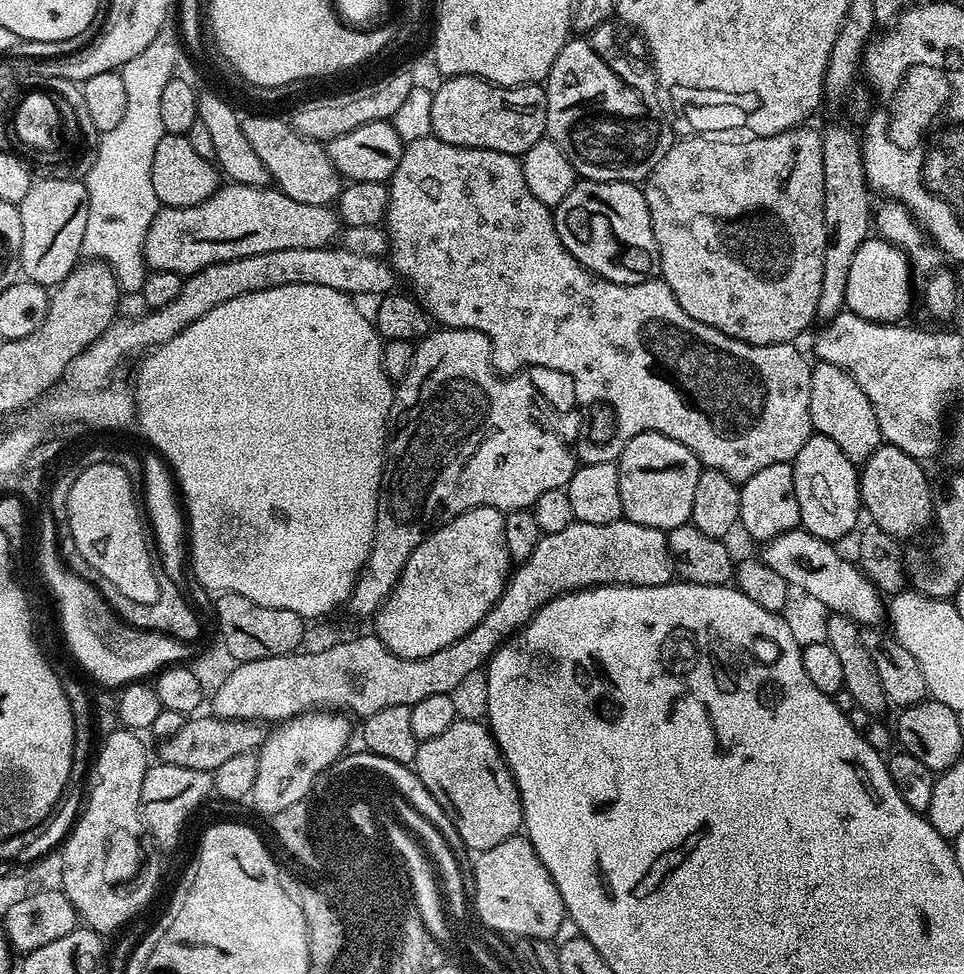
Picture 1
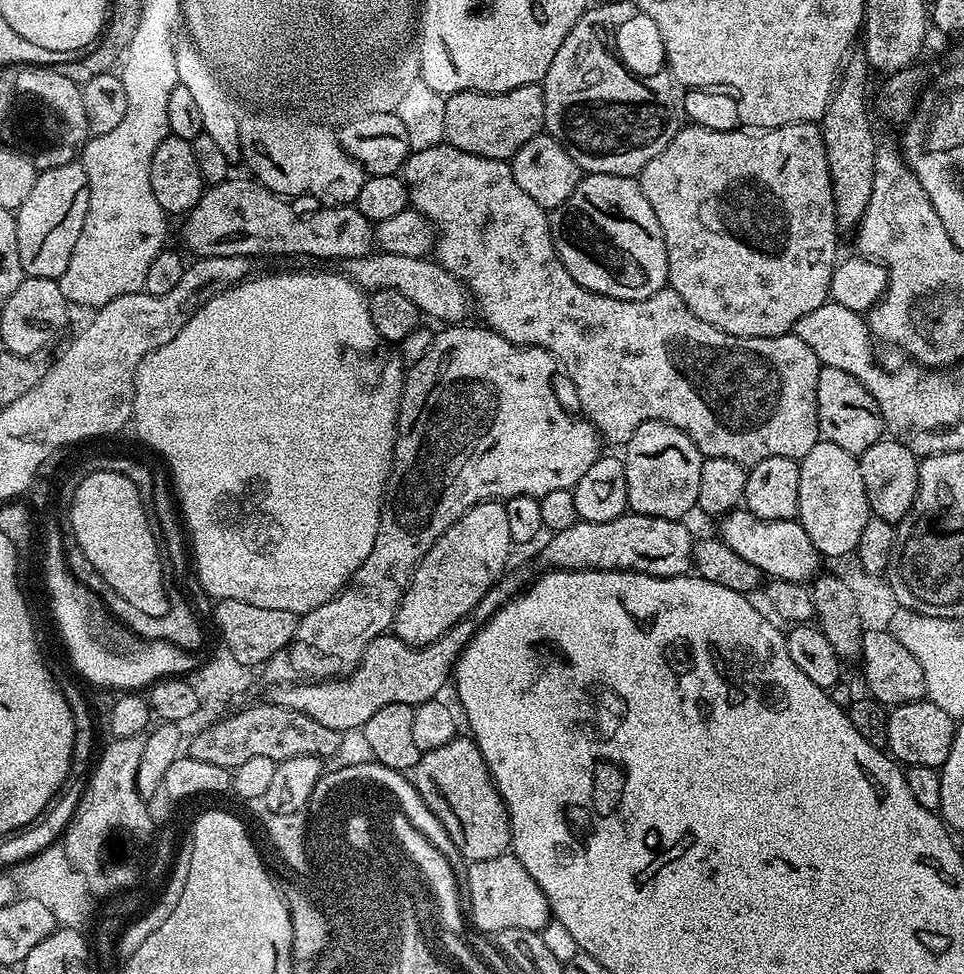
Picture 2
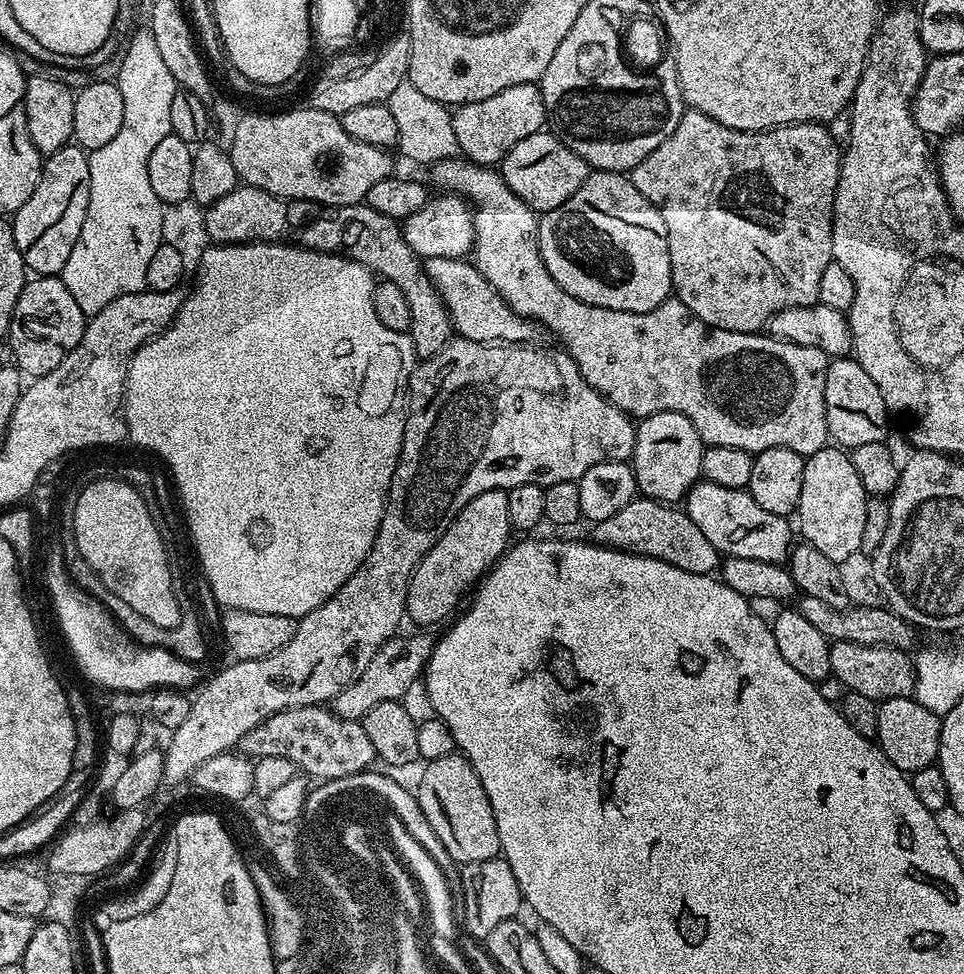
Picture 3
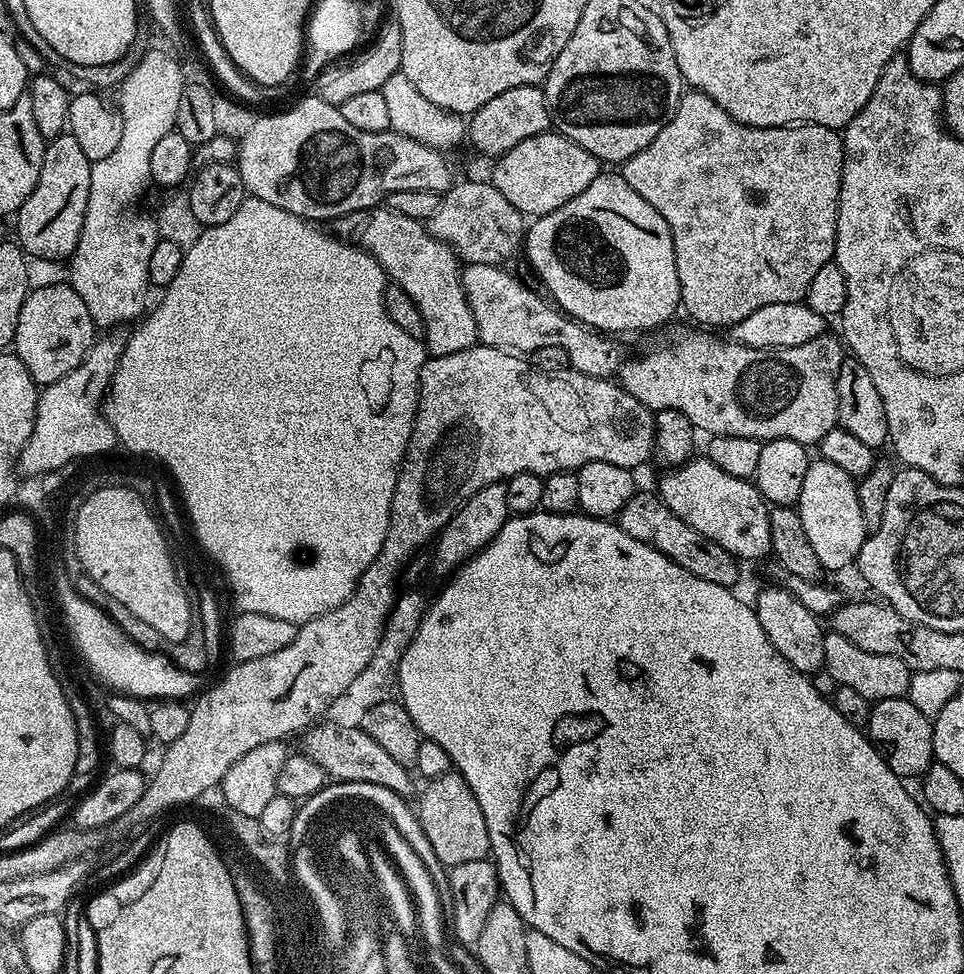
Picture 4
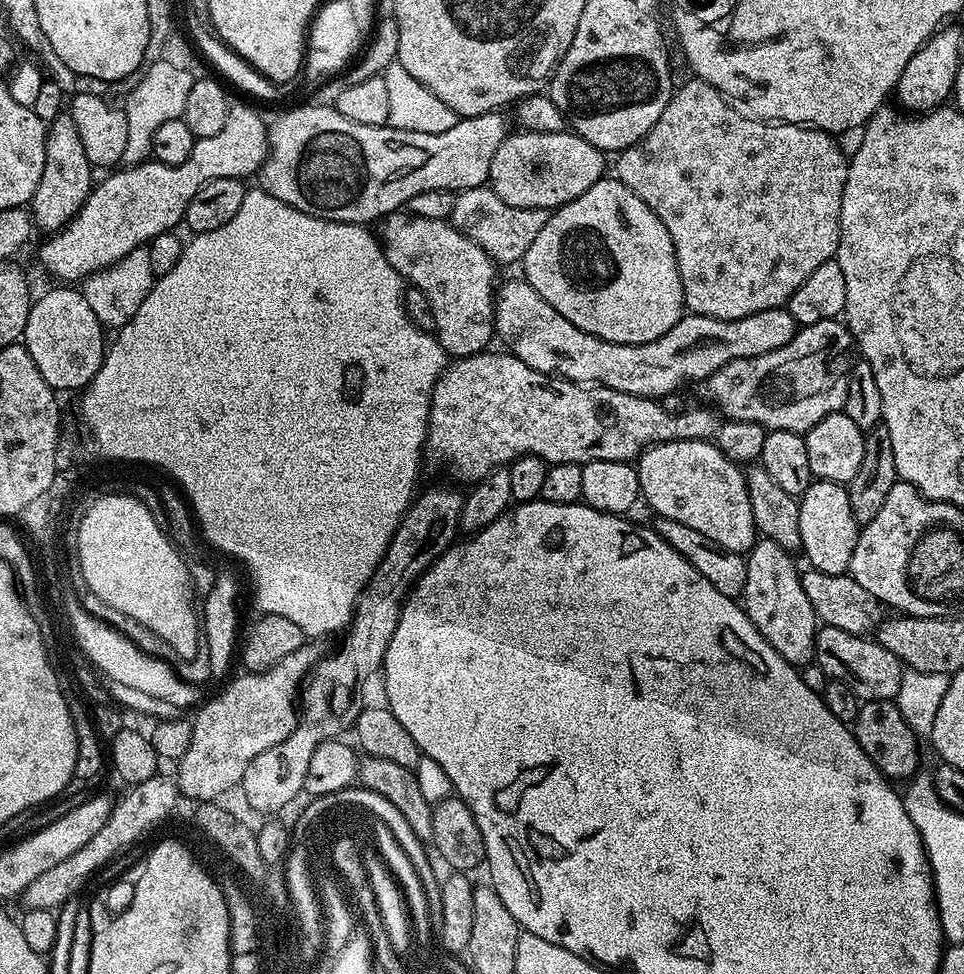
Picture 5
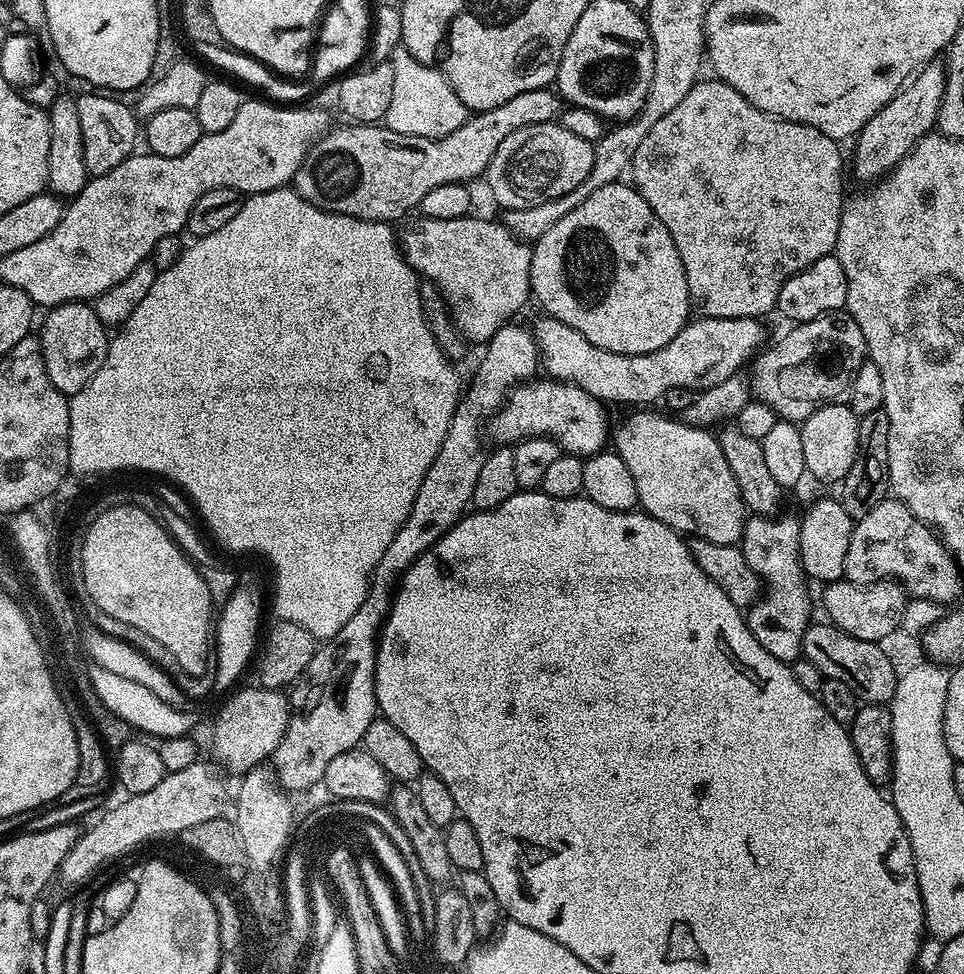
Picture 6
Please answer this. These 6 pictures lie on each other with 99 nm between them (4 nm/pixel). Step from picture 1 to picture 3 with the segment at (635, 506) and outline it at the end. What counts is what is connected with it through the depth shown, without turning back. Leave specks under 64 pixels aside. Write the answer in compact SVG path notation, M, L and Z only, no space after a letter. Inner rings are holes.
M659 412L636 424L636 445L630 457L636 487L641 497L663 504L679 505L701 479L704 439L694 430L694 422L681 412Z

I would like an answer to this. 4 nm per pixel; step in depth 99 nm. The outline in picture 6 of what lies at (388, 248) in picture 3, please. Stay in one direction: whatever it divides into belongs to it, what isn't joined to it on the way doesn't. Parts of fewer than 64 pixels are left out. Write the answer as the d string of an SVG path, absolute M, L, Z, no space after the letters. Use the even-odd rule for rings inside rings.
M476 214L462 218L416 218L416 221L398 236L405 262L414 269L417 277L436 284L444 295L448 311L452 313L452 321L456 324L456 331L465 341L473 340L480 345L487 342L500 327L509 323L515 317L512 315L530 300L531 247L518 239L507 224L496 220L479 220Z

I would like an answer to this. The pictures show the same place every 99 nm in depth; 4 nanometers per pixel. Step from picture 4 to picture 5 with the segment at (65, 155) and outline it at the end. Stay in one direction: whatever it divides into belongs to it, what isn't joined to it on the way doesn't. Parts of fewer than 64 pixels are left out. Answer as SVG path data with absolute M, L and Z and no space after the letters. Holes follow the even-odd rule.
M71 114L55 116L47 125L46 162L42 166L42 178L38 182L38 190L34 190L30 201L30 211L37 229L45 228L45 233L60 231L78 214L78 210L86 202L86 198L94 187L94 169L86 158L86 149L82 146L82 138L78 134L78 126L74 126Z

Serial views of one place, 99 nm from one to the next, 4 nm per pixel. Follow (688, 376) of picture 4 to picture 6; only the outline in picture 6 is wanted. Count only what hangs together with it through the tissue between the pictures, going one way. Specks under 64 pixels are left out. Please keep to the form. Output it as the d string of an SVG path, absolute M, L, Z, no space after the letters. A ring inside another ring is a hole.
M831 315L819 316L789 328L792 329L773 348L766 348L751 365L750 383L752 396L774 409L779 419L802 422L823 404L837 403L847 393L853 374L850 364L848 368L848 355L852 352L853 361L863 361L868 347L858 322L851 319L839 324Z

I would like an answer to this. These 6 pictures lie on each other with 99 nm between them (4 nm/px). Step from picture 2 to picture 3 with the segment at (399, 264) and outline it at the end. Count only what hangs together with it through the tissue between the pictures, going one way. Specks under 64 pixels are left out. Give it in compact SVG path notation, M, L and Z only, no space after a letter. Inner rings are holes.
M430 258L426 261L426 271L430 282L436 287L436 292L442 298L446 310L452 319L453 329L463 339L482 342L483 344L513 344L527 345L538 333L538 328L533 321L524 316L519 316L514 309L509 306L482 278L476 265L467 259L461 258Z

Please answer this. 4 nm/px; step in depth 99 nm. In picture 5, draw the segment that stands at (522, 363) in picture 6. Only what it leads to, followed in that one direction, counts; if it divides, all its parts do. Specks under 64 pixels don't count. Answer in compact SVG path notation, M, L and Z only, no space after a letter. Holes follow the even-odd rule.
M432 488L429 492L422 492L409 504L408 511L401 518L400 525L396 527L396 533L382 562L378 562L374 574L370 574L364 592L356 604L356 611L352 614L352 622L343 633L344 641L341 642L340 649L330 653L329 656L327 653L317 660L311 669L306 680L306 687L302 692L303 703L305 700L308 705L302 708L302 715L299 717L296 729L282 742L270 746L270 750L262 750L262 754L258 754L258 758L254 758L250 766L246 766L246 774L240 780L239 787L244 788L244 800L252 807L253 813L283 813L289 807L287 804L296 795L304 792L306 770L310 770L310 758L314 758L314 750L318 750L322 741L339 737L344 720L348 726L355 725L363 702L362 684L366 682L368 675L381 671L384 655L390 646L390 638L394 638L394 630L398 630L400 611L404 608L404 601L408 599L412 585L447 548L452 547L457 539L456 532L461 531L460 511L464 505L464 496L456 493L452 488Z

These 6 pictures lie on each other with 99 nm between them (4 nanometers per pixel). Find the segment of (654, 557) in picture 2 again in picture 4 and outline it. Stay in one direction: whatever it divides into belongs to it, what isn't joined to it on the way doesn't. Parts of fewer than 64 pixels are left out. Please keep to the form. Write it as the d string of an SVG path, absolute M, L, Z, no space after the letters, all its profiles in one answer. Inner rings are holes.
M655 491L633 492L630 502L622 506L618 523L622 530L626 530L626 534L630 534L630 538L638 538L638 542L646 542L646 546L654 546L654 550L666 554L670 562L678 562L682 570L690 570L690 574L698 578L706 578L706 582L714 582L714 586L730 589L737 587L736 579L740 576L741 565L736 557L722 550L718 542L710 542L706 534L698 534L694 526L686 526L686 522L682 522L682 518L678 518L678 514L670 510L670 506L660 501Z

